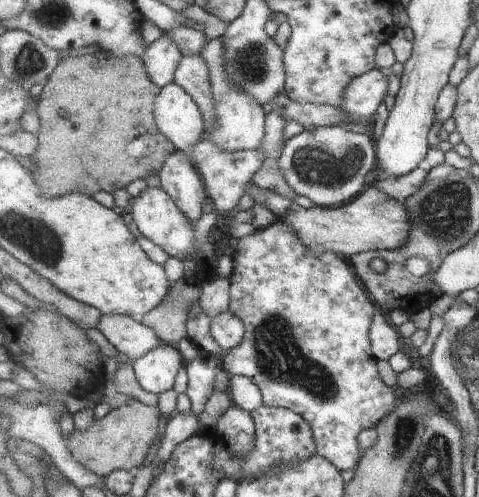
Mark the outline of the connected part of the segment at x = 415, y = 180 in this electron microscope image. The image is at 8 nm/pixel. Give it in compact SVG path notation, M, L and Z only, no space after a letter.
M423 166L408 175L387 177L386 179L376 178L373 185L395 200L404 201L419 192L422 184L426 183L428 172L429 168Z

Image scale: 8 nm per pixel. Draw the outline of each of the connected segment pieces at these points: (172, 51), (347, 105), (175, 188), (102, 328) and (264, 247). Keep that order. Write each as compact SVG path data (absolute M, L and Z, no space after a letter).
M165 32L147 49L143 61L149 76L161 87L174 82L174 76L184 59L180 46Z
M381 69L358 76L347 87L341 106L355 119L368 119L375 115L389 92L389 76Z
M175 149L171 156L165 161L164 167L160 170L161 186L176 200L181 212L195 225L205 214L203 202L210 201L209 194L198 168L188 157L188 151Z
M101 315L96 328L133 361L163 343L152 328L129 315Z
M276 220L271 224L271 226L268 226L264 229L259 229L255 233L253 233L251 236L242 238L238 242L238 249L237 252L234 253L234 273L230 276L230 295L232 296L231 302L230 302L230 311L232 313L235 313L243 322L246 328L246 335L243 339L243 342L238 346L235 347L233 350L230 350L227 352L227 356L221 358L221 366L229 372L229 374L232 375L243 375L246 377L249 377L259 388L261 389L262 395L264 396L265 405L268 407L283 407L285 409L291 409L292 411L295 411L296 413L299 413L302 417L305 417L305 420L312 425L312 431L314 432L314 437L316 440L317 445L317 454L321 455L322 457L325 457L327 460L330 460L338 469L340 470L354 470L357 466L357 463L360 462L359 454L361 454L361 447L359 442L359 436L360 432L363 432L364 430L369 429L375 429L378 427L378 424L387 416L390 415L399 405L399 402L397 402L397 399L395 398L395 394L393 393L393 389L391 389L390 386L387 386L387 384L383 383L383 380L381 380L381 376L379 376L379 368L377 368L377 358L373 354L373 349L371 346L371 339L369 338L369 333L373 324L373 318L375 318L375 315L378 311L378 306L375 304L375 302L371 302L369 300L369 297L367 296L367 292L365 292L365 288L359 284L359 280L357 280L357 276L353 274L353 264L351 264L351 261L348 258L342 257L341 255L338 255L337 253L334 253L333 251L329 251L326 253L314 253L312 249L310 249L308 246L305 246L304 242L296 235L296 232L292 229L291 225L286 225L284 221Z

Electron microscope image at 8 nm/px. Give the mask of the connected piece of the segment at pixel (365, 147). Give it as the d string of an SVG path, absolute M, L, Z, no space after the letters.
M314 126L287 140L280 165L295 193L306 196L315 205L331 208L352 201L365 190L365 178L369 172L375 172L378 156L376 144L367 134L342 127Z

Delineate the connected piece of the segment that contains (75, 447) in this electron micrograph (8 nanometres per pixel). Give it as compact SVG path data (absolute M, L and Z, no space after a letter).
M135 399L125 407L111 409L105 418L96 419L87 430L80 431L75 428L68 436L66 445L75 460L89 472L106 479L112 472L131 471L142 466L149 448L161 438L161 432L160 408L146 406Z

